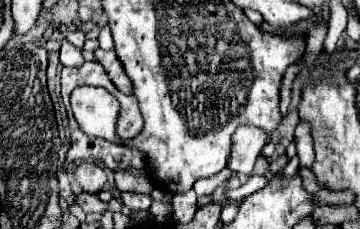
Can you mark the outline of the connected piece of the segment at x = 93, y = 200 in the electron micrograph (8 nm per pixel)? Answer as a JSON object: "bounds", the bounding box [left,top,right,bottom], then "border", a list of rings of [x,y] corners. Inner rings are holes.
{"bounds":[77,193,107,213],"border":[[[81,193],[77,199],[77,205],[85,211],[85,213],[105,213],[107,211],[107,203],[103,203],[97,195],[89,195],[89,193]]]}

